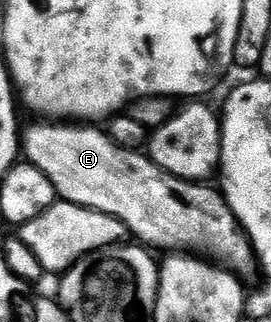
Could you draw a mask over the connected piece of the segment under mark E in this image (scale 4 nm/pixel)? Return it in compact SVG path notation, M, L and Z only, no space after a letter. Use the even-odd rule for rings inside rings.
M36 121L33 127L25 126L22 131L22 151L26 156L27 162L32 163L38 169L42 169L42 173L46 173L46 177L50 177L50 185L54 185L57 196L65 203L77 203L83 207L88 207L92 211L101 211L107 215L112 215L118 221L122 221L127 227L129 232L133 236L137 235L141 244L147 245L149 248L152 247L165 247L165 252L176 253L181 249L195 249L200 253L208 253L204 251L213 251L216 255L221 255L224 259L229 259L233 263L231 266L244 267L248 262L253 262L254 252L251 243L248 241L247 235L244 234L239 221L236 220L236 214L228 208L228 203L224 199L223 194L219 190L216 191L212 185L205 185L200 181L193 181L190 179L179 179L174 177L170 173L163 171L157 163L152 162L148 158L147 154L141 153L140 151L127 151L124 147L119 147L114 140L108 138L107 134L103 130L95 131L95 126L92 125L77 125L72 121Z

